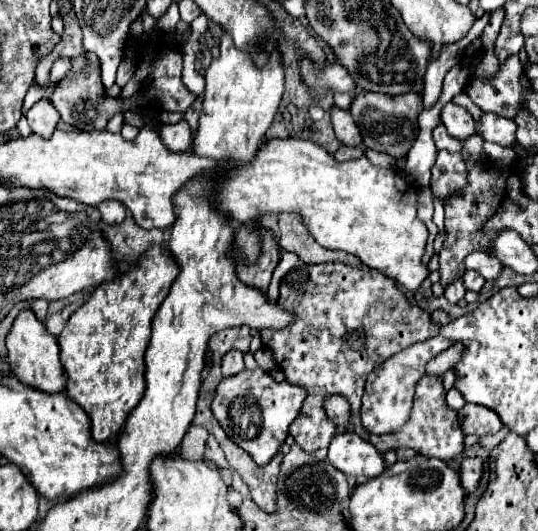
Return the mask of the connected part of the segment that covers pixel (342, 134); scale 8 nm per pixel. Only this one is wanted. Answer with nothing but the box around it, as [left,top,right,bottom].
[331,107,363,147]

